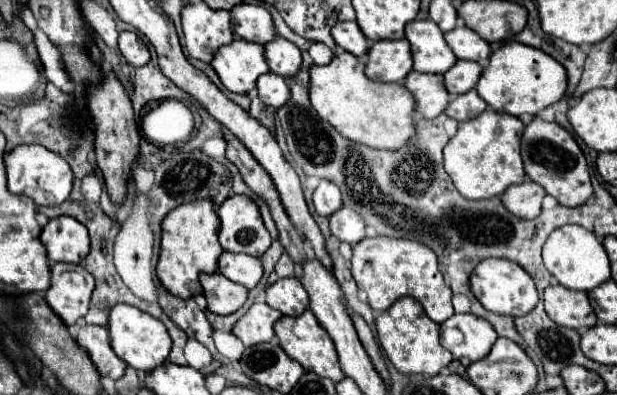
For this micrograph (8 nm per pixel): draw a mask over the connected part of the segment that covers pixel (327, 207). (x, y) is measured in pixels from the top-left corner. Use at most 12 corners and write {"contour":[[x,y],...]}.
{"contour":[[320,181],[312,195],[318,215],[330,217],[342,207],[340,189]]}

